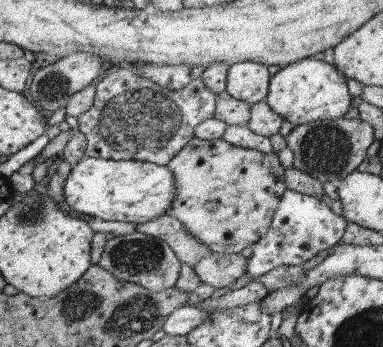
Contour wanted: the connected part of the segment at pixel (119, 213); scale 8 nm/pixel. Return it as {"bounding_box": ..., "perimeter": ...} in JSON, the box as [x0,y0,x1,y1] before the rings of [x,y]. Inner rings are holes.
{"bounding_box":[64,155,174,224],"perimeter":[[[85,155],[71,169],[64,186],[64,197],[76,213],[104,221],[143,224],[166,214],[174,200],[174,178],[166,165]]]}

